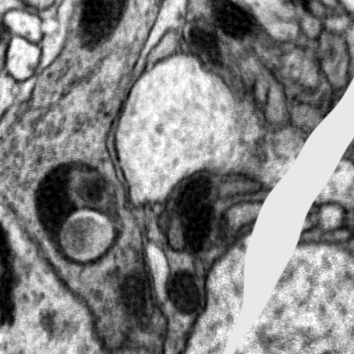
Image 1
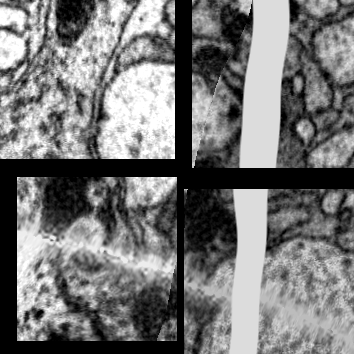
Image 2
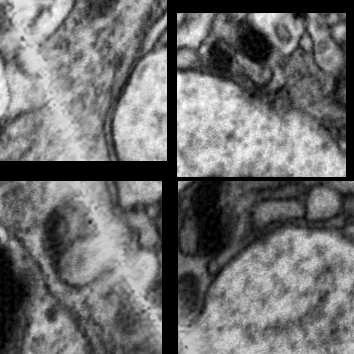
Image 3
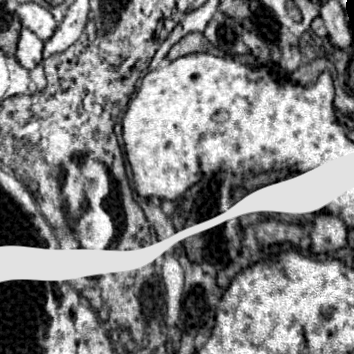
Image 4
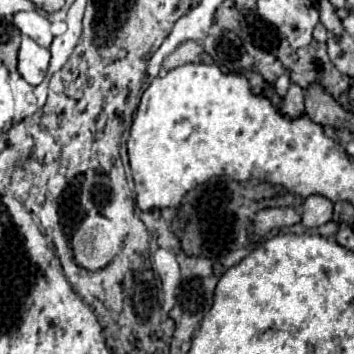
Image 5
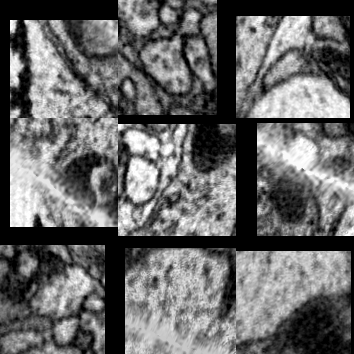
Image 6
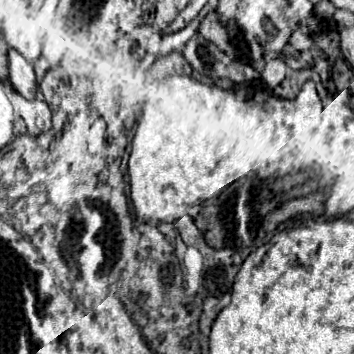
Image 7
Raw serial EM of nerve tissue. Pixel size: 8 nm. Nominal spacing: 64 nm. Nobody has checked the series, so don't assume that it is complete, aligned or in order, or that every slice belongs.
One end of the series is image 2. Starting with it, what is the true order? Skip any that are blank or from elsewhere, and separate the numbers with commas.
2, 6, 1, 5, 3, 4, 7

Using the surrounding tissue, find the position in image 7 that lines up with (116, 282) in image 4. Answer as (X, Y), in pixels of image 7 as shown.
(105, 285)

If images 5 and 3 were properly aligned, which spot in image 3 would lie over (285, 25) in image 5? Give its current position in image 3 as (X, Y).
(272, 35)

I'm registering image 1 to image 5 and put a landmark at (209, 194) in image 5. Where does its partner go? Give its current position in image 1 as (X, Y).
(192, 188)

